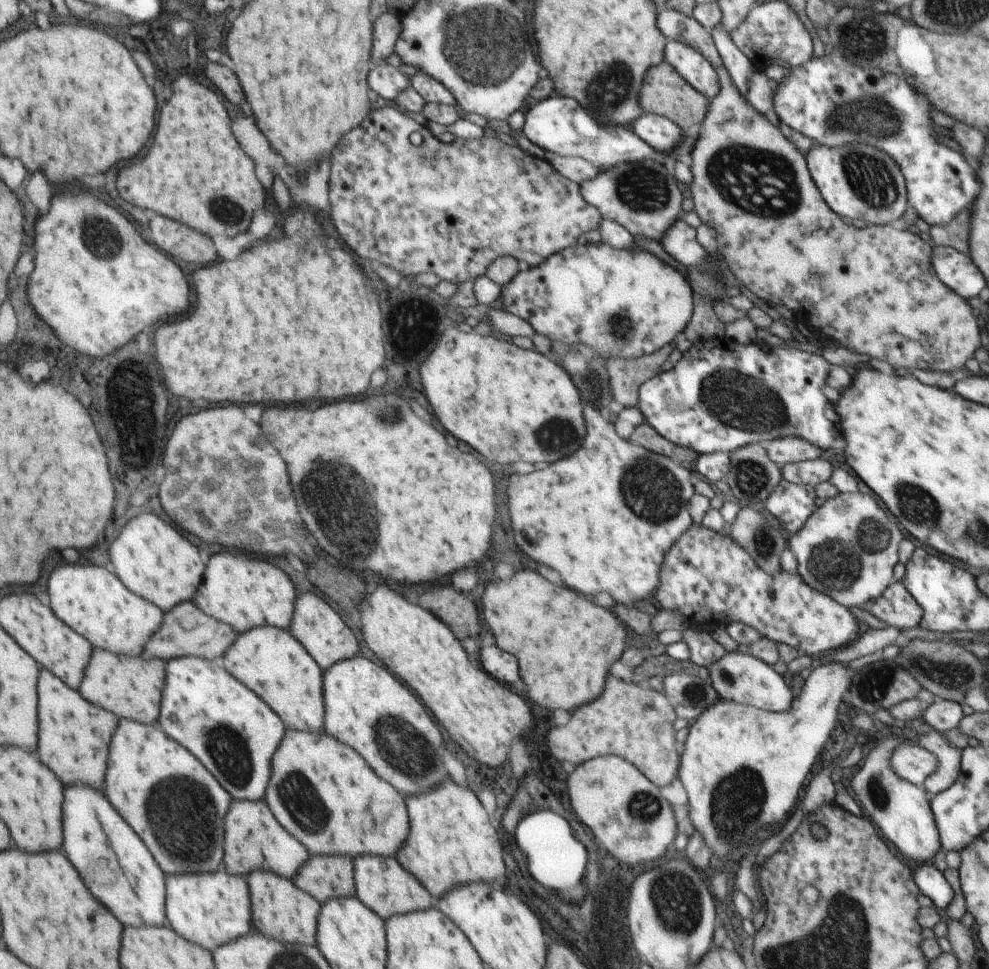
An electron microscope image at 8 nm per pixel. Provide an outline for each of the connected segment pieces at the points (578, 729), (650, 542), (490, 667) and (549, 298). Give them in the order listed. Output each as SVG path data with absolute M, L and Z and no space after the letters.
M608 678L604 692L594 702L580 706L568 724L554 726L548 732L550 752L558 762L570 762L574 766L596 756L616 754L638 766L652 784L668 786L678 775L681 755L676 750L675 708L664 696L646 684Z
M584 405L584 422L586 422L586 440L584 446L574 452L570 458L564 458L564 462L558 462L550 468L542 468L542 470L534 470L532 474L512 474L510 476L510 484L508 484L508 506L510 506L510 518L512 518L512 528L514 528L514 536L516 536L516 544L536 562L548 564L550 568L554 568L564 584L568 588L574 588L586 596L598 596L598 594L606 594L612 600L620 602L620 604L638 604L650 596L654 596L654 592L659 590L660 586L660 566L664 562L666 552L676 544L676 540L680 538L680 534L684 534L690 526L692 526L692 517L688 512L688 504L690 498L694 496L694 480L696 478L690 471L677 461L672 460L662 454L656 454L634 442L628 442L626 439L616 434L614 422L608 422L608 419L602 416L600 410L592 408L592 406Z
M498 646L482 648L482 652L478 656L480 656L480 662L486 668L486 672L490 672L496 680L504 682L506 686L510 686L518 692L524 688L524 682L520 676L520 666L514 656L502 652Z
M604 241L600 243L587 243L581 242L576 246L568 246L556 254L550 254L538 266L530 266L528 270L519 271L518 275L506 286L503 287L503 294L498 302L502 308L512 315L526 320L534 332L542 334L552 342L554 340L570 344L582 344L586 350L592 350L601 357L620 357L620 358L642 358L648 356L656 350L660 350L666 344L672 343L677 334L682 333L686 325L690 322L694 312L694 300L691 286L688 279L682 276L682 273L675 267L660 260L655 254L650 253L648 250L632 246L632 248L616 248Z

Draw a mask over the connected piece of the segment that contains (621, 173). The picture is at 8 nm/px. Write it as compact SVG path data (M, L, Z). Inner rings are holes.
M642 160L642 162L620 162L616 166L602 169L594 180L580 184L580 196L588 206L624 225L634 236L662 242L664 232L678 220L684 197L664 164Z

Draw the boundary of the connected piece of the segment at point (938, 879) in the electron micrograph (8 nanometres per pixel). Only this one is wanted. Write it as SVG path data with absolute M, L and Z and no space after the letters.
M933 862L918 864L918 866L912 876L919 892L928 896L938 908L947 909L954 898L954 890L943 872L938 870Z

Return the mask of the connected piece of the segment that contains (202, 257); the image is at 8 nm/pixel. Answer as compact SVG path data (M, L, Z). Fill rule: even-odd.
M152 216L152 242L173 258L194 264L210 264L216 260L216 248L210 236L204 236L186 224L174 222L166 216Z

